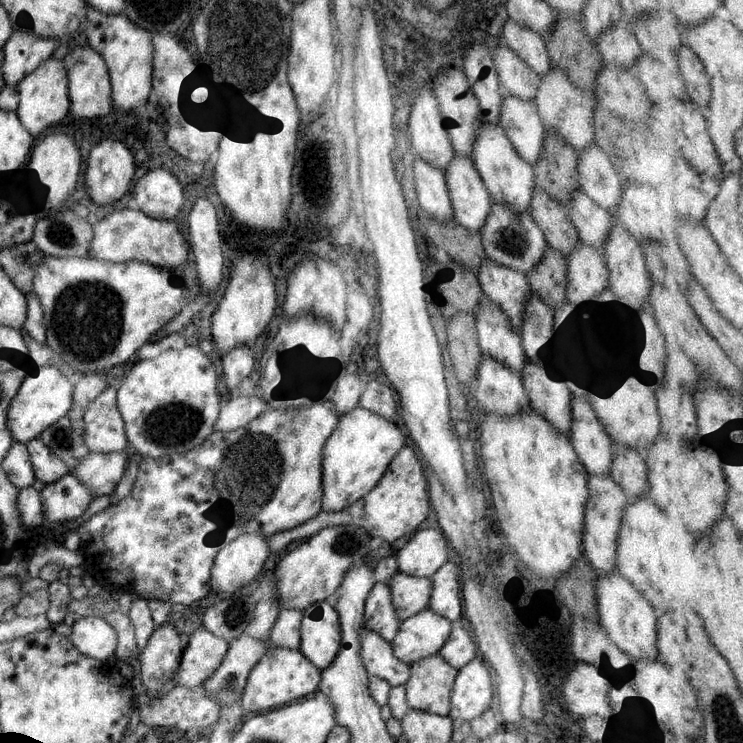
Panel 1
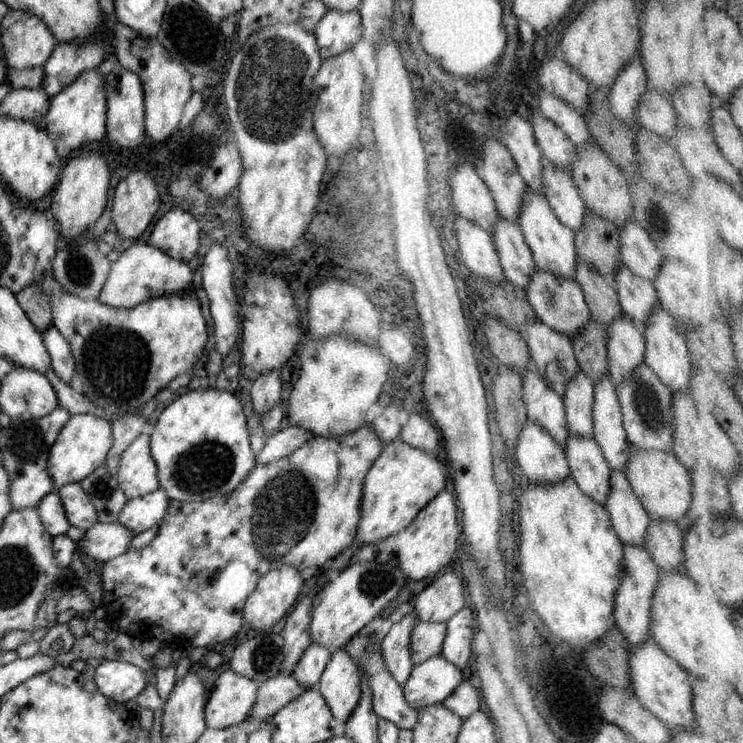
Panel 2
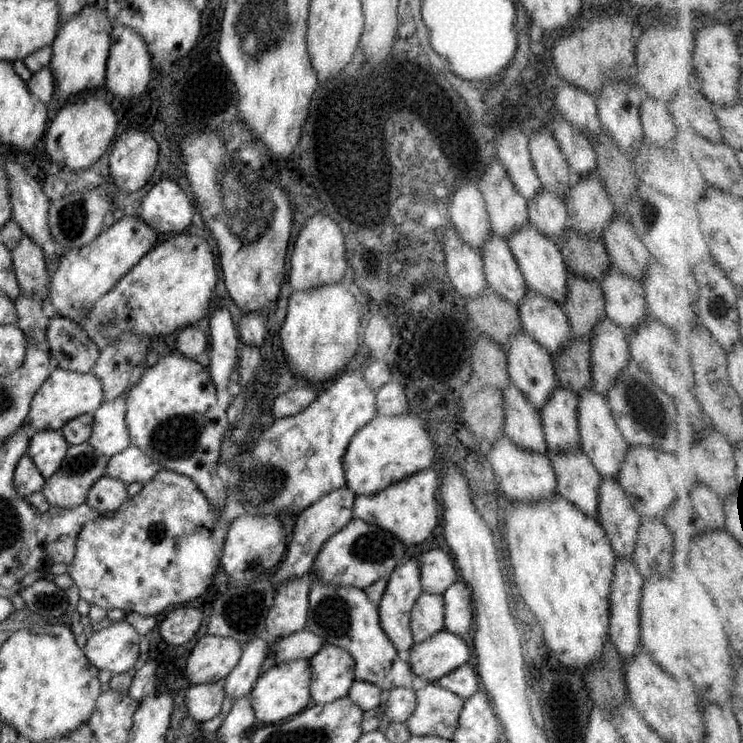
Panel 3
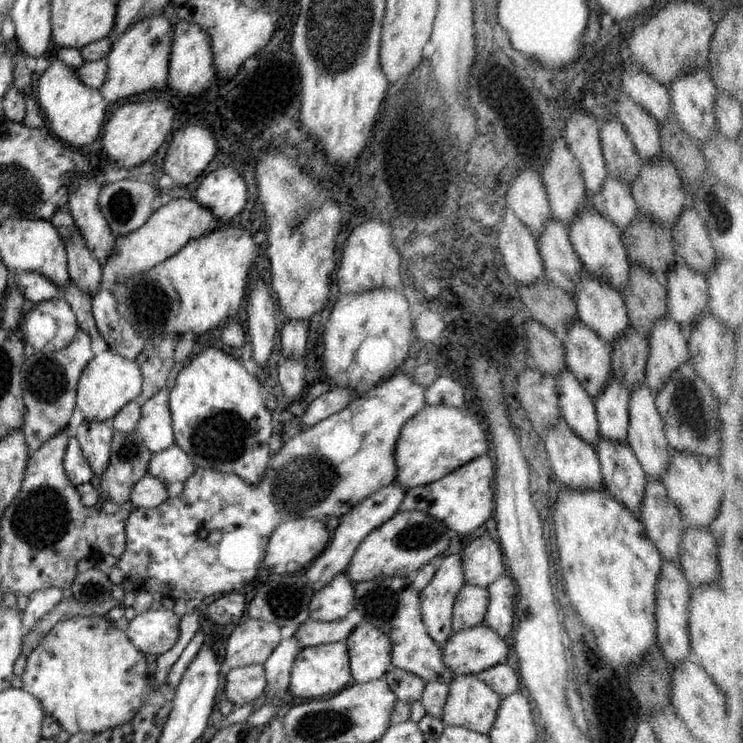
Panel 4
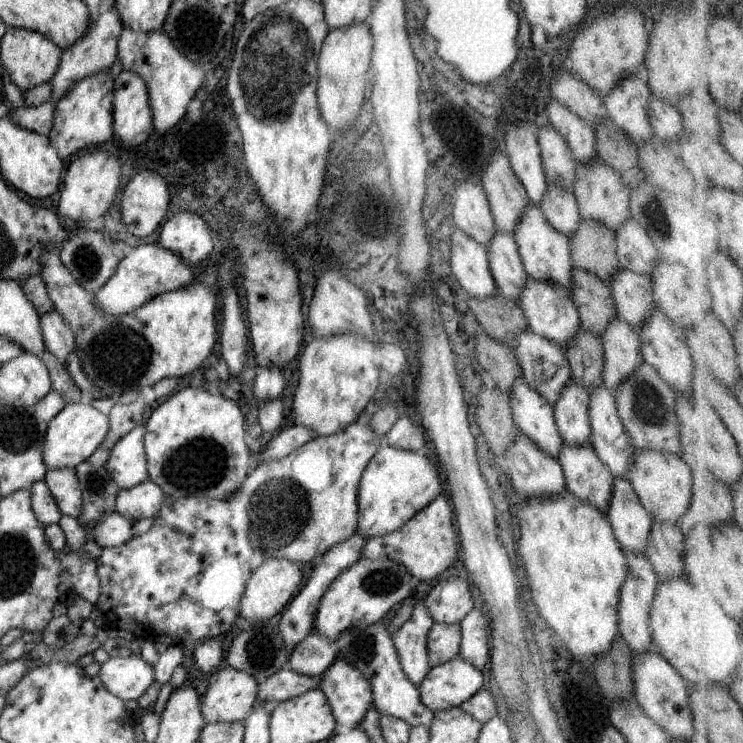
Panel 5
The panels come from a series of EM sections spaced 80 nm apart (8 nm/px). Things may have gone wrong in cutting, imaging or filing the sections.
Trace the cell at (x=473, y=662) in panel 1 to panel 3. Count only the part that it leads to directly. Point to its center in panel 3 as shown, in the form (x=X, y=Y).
(x=477, y=731)

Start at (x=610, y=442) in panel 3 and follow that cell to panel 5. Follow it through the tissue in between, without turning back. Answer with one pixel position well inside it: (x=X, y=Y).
(x=612, y=446)

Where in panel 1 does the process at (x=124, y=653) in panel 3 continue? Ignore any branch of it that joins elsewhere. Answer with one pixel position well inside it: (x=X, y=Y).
(x=93, y=637)

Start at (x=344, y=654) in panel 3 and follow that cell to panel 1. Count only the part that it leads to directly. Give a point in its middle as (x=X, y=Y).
(x=320, y=637)

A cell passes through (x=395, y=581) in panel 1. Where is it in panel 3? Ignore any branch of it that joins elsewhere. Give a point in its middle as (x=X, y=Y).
(x=427, y=614)

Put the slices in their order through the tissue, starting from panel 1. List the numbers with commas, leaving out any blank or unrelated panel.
1, 2, 5, 4, 3

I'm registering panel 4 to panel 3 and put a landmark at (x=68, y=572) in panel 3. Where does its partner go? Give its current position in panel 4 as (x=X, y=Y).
(x=115, y=562)

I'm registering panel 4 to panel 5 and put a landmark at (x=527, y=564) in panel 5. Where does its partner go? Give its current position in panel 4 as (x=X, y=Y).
(x=559, y=537)

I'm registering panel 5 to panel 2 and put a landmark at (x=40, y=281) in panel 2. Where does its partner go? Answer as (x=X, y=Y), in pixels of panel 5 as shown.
(x=48, y=278)

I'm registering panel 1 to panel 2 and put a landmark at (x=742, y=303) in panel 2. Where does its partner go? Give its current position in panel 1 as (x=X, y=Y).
(x=705, y=236)

